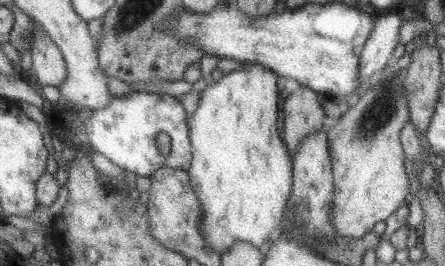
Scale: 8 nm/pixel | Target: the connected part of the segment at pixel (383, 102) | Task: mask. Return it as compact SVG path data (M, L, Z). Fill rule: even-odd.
M404 72L374 84L361 94L354 107L343 109L338 123L326 132L334 184L330 225L341 236L351 237L354 240L366 237L372 232L372 227L376 223L385 221L394 214L408 197L409 180L404 172L404 155L399 141L400 130L408 124L409 119L402 82L404 82Z

